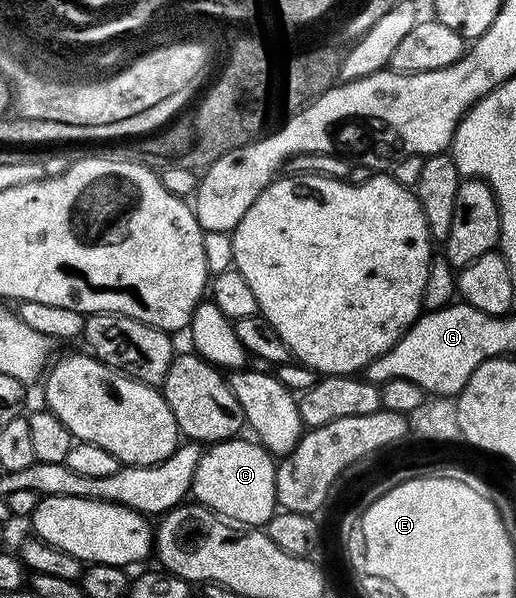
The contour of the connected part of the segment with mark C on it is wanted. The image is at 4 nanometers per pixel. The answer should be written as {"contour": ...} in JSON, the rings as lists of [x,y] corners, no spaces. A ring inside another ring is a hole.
{"contour":[[[218,441],[205,448],[192,480],[191,496],[213,514],[244,527],[260,527],[277,512],[276,467],[273,454],[252,441]]]}

